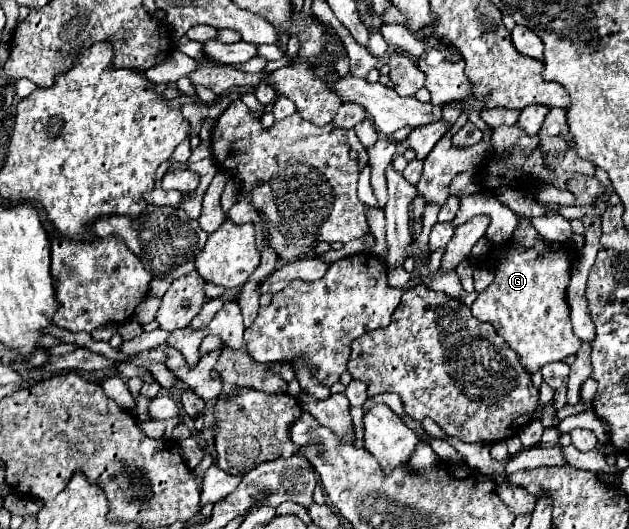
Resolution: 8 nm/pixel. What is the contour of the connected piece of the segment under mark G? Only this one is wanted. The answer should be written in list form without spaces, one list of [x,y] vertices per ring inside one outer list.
[[[539,237],[533,247],[523,247],[509,241],[503,245],[503,259],[495,263],[495,281],[471,305],[473,315],[479,321],[491,323],[511,349],[519,353],[529,373],[541,371],[551,361],[575,355],[581,345],[581,339],[571,329],[567,305],[567,285],[575,259],[577,253],[567,243],[553,243]]]

